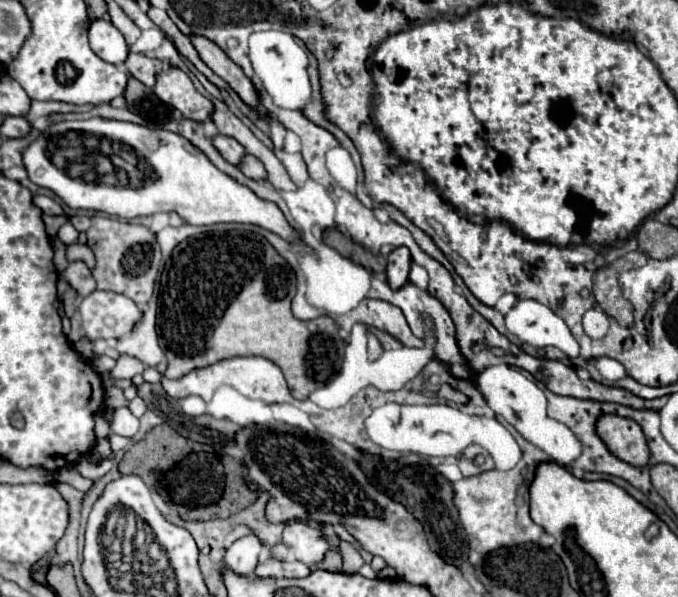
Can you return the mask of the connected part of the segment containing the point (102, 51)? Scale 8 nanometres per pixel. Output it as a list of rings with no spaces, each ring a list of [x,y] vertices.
[[[97,20],[91,24],[89,44],[91,50],[109,64],[121,64],[127,60],[129,50],[125,38],[109,20]]]

